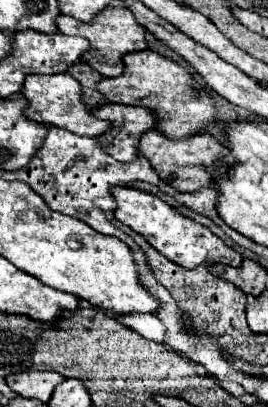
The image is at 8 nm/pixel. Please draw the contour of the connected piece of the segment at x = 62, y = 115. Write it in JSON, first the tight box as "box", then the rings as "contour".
{"box":[21,73,109,137],"contour":[[[67,73],[29,75],[29,77],[25,77],[25,87],[21,91],[25,95],[25,99],[29,101],[29,105],[25,107],[25,117],[35,123],[43,123],[43,125],[49,123],[53,127],[67,129],[75,135],[99,137],[101,133],[105,133],[109,129],[109,123],[91,115],[91,109],[81,101],[79,91],[81,91],[81,85]]]}

